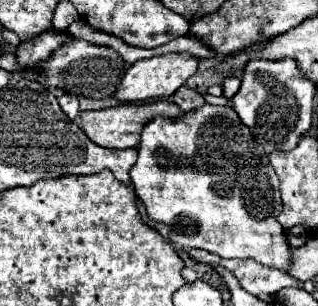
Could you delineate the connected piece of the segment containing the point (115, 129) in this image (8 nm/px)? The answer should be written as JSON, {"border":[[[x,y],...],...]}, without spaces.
{"border":[[[154,101],[154,103],[142,103],[142,105],[126,103],[126,105],[102,109],[102,111],[80,111],[80,121],[82,121],[82,131],[96,145],[108,147],[108,149],[130,149],[140,143],[142,125],[146,125],[150,119],[154,119],[158,115],[168,117],[168,119],[176,119],[182,115],[182,111],[172,101]]]}

